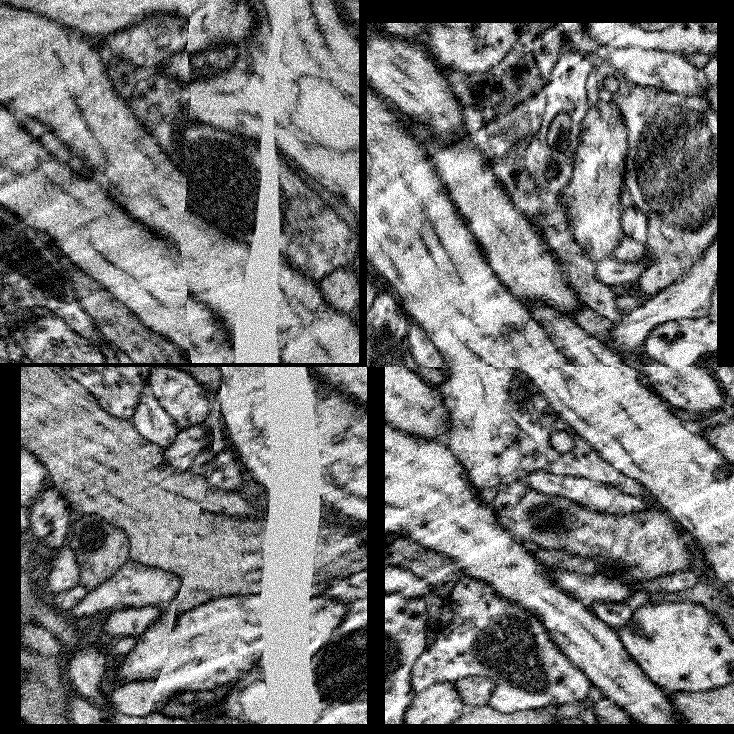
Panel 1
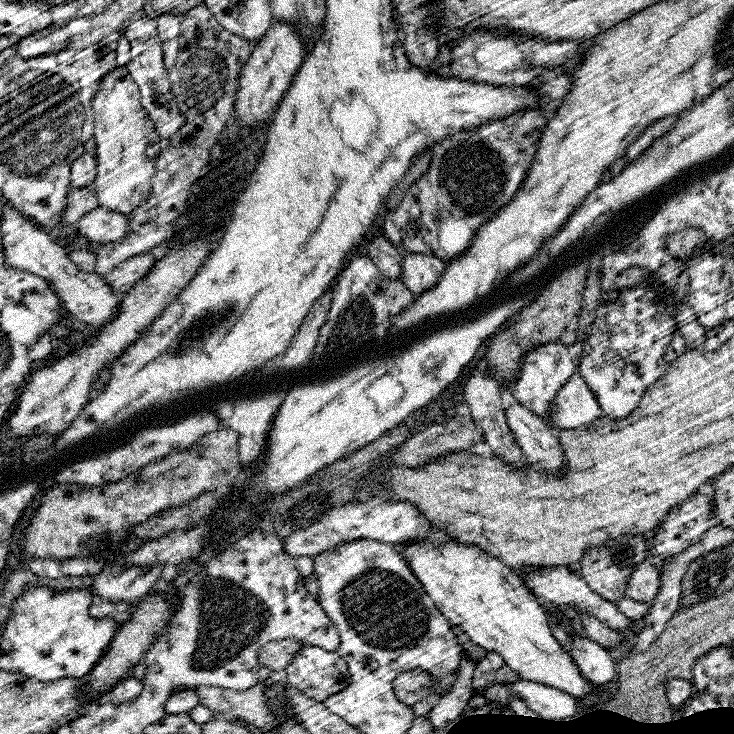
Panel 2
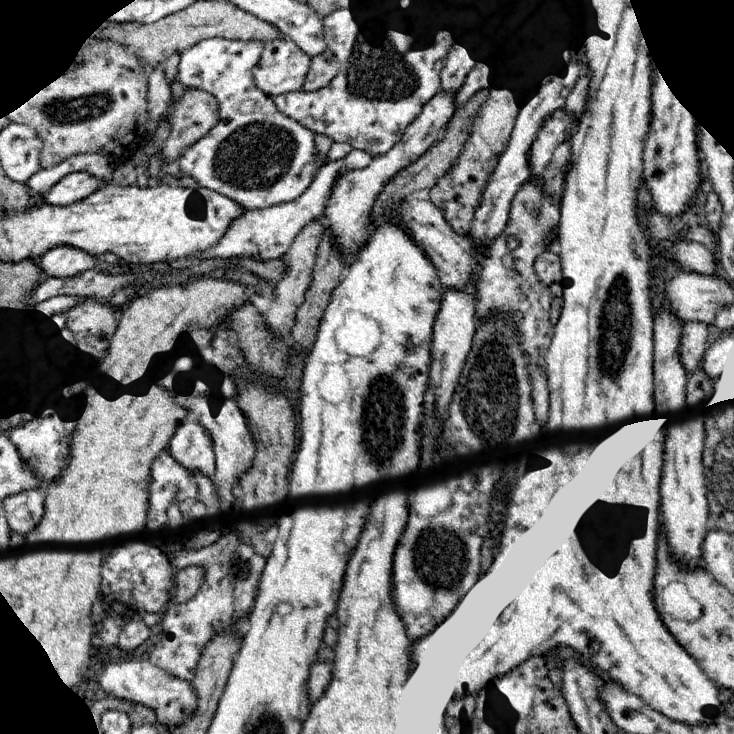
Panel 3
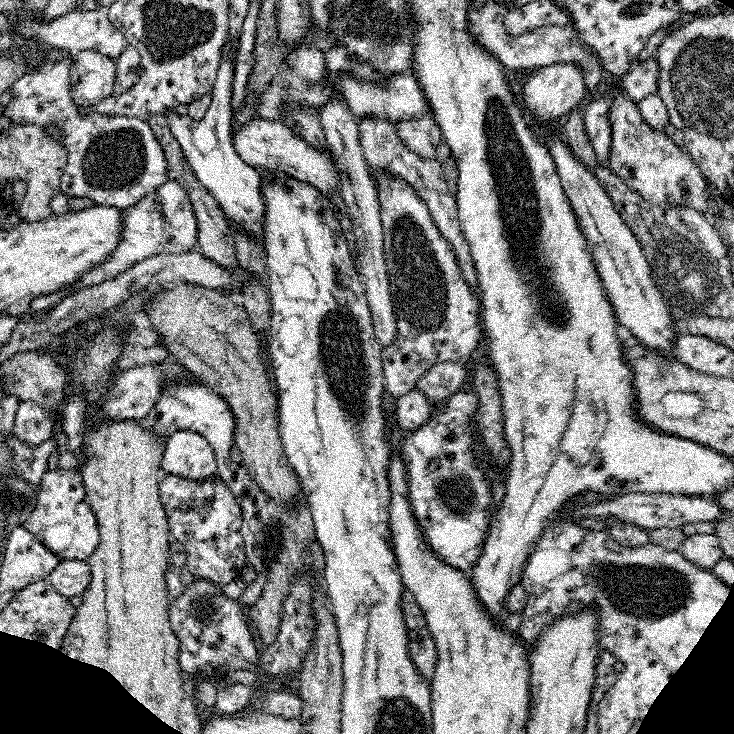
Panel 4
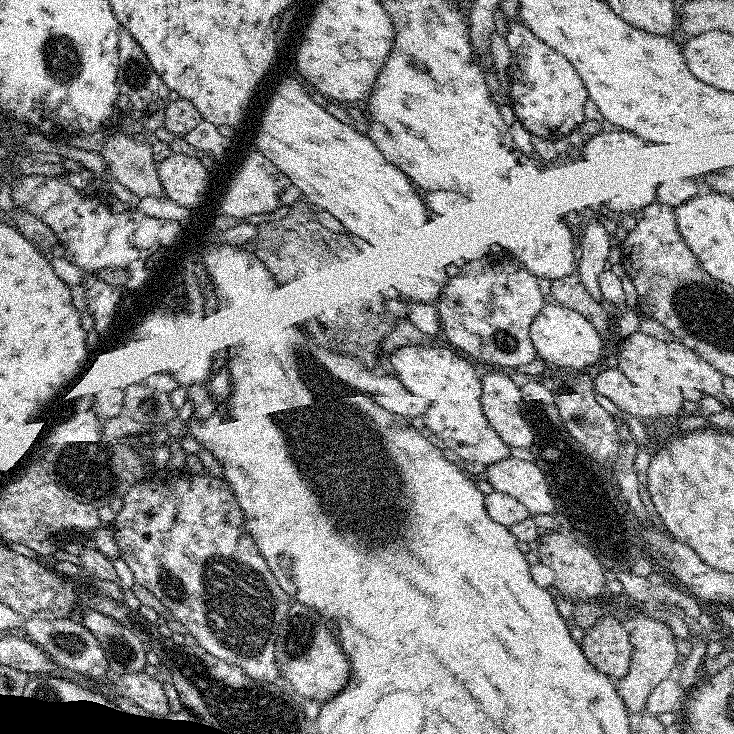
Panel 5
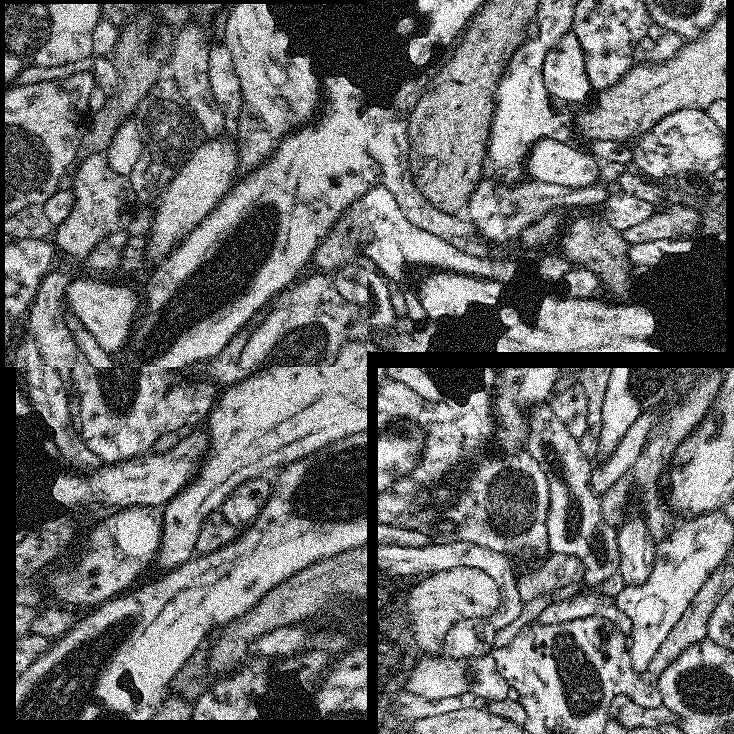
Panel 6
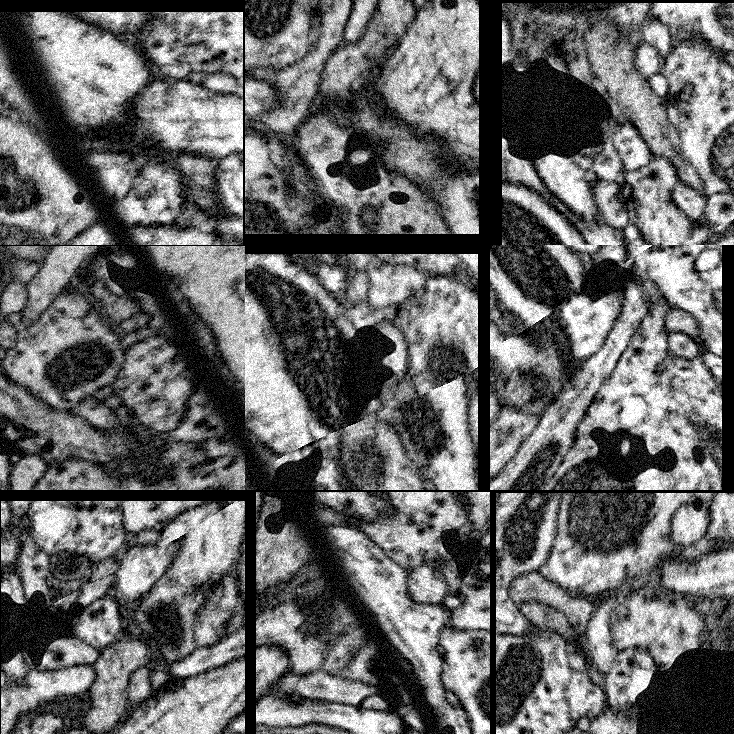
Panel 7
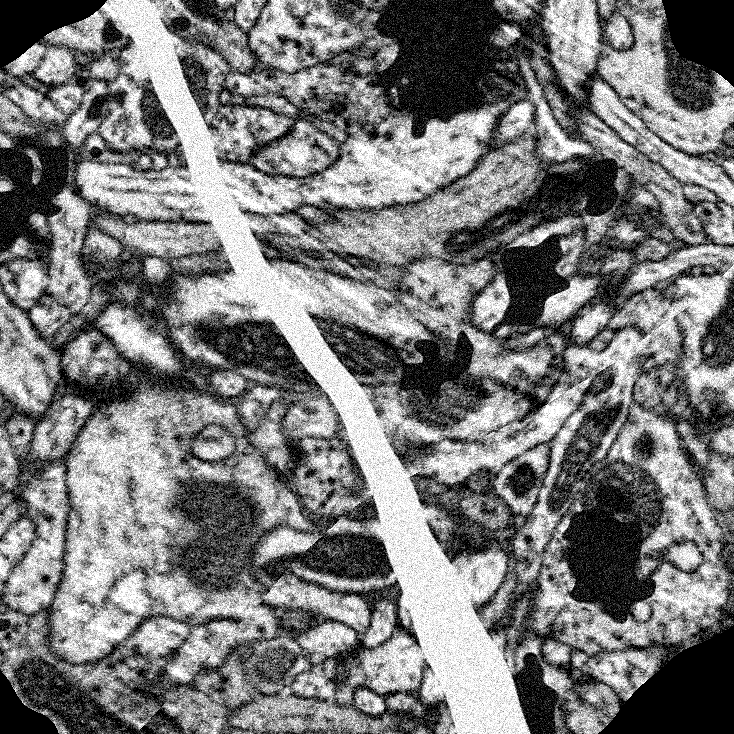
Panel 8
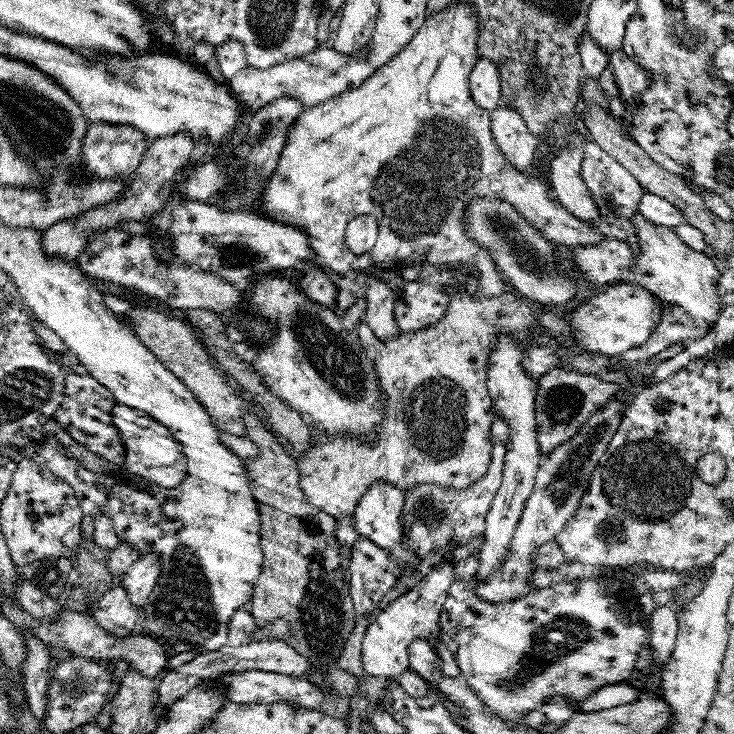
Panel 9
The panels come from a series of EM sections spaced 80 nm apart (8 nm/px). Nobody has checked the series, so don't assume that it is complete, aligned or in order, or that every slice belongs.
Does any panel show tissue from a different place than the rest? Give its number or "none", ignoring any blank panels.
5

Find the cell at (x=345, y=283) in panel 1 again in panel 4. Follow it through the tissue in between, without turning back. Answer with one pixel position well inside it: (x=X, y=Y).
(x=412, y=409)

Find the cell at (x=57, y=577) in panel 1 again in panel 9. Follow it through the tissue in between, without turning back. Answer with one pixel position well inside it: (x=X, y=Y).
(x=113, y=612)

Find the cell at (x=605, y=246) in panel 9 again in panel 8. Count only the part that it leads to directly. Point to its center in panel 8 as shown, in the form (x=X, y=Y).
(x=384, y=618)

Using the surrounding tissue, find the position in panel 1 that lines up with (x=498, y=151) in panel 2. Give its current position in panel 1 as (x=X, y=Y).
(x=174, y=120)

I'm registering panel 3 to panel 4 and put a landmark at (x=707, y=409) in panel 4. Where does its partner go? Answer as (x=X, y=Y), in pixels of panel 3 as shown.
(x=703, y=618)

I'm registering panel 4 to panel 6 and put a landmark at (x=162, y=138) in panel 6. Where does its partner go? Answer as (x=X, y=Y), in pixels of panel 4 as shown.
(x=683, y=265)

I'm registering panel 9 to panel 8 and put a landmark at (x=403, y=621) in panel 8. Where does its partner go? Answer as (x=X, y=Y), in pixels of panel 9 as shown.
(x=637, y=285)

